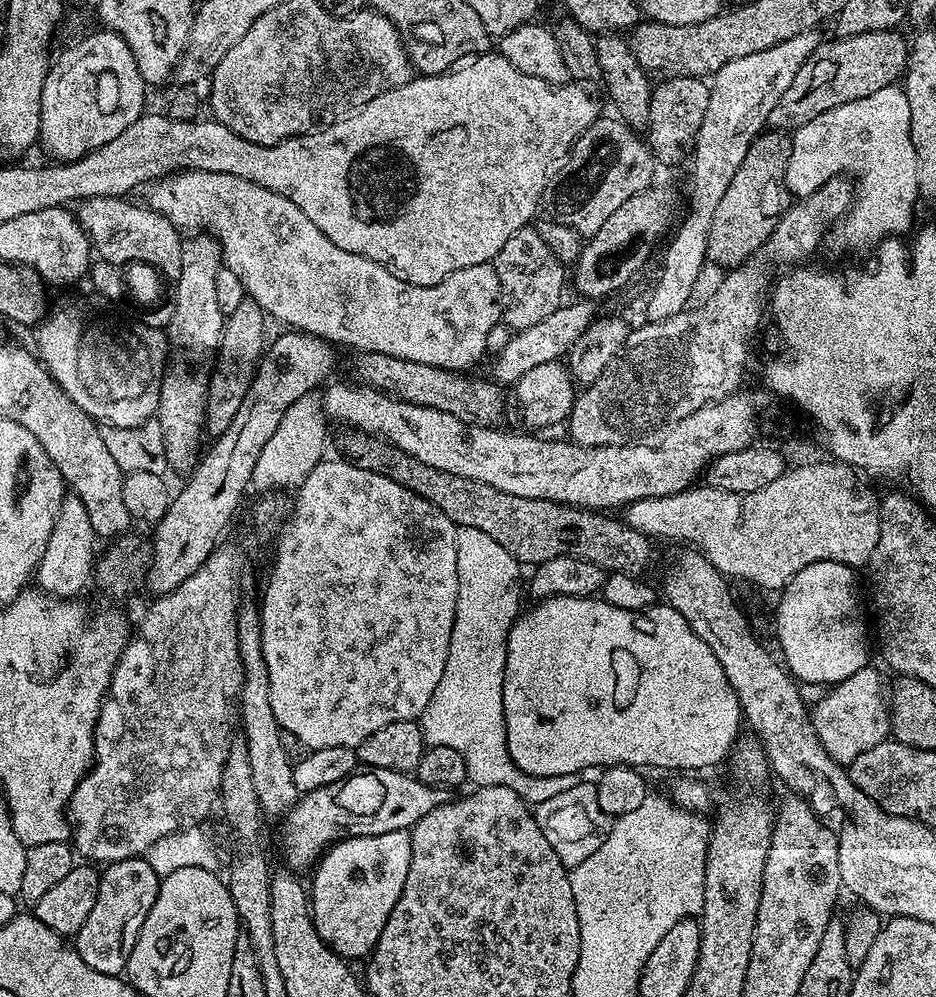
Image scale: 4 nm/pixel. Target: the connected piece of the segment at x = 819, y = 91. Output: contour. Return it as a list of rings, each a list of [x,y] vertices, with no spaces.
[[[896,30],[872,32],[833,38],[829,44],[821,42],[775,106],[767,127],[795,130],[806,126],[810,118],[834,110],[834,106],[846,106],[846,102],[866,98],[866,94],[874,94],[874,90],[893,87],[905,75],[910,57],[909,41],[903,40],[898,33]]]

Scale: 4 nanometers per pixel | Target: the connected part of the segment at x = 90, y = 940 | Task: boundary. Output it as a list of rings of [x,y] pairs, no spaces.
[[[144,858],[119,860],[100,872],[98,898],[94,898],[90,915],[86,917],[86,922],[82,922],[74,937],[75,950],[82,962],[90,966],[90,970],[98,970],[98,974],[120,976],[127,969],[130,950],[134,950],[134,942],[138,942],[142,922],[146,922],[146,914],[150,914],[154,898],[158,898],[160,881],[161,877],[156,875]]]

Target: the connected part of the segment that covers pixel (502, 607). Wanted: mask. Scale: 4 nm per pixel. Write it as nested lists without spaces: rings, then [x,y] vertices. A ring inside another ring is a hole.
[[[457,527],[456,549],[458,550],[458,602],[456,603],[456,613],[454,614],[454,626],[450,634],[446,670],[442,670],[442,678],[439,680],[438,686],[434,686],[434,694],[430,694],[430,702],[426,702],[426,710],[418,717],[418,723],[424,735],[425,745],[450,746],[450,750],[458,750],[458,754],[462,754],[462,762],[466,762],[468,780],[471,781],[471,783],[474,782],[473,785],[475,785],[476,788],[506,786],[506,790],[514,790],[514,794],[518,794],[530,806],[535,806],[545,802],[547,799],[553,798],[556,794],[560,794],[564,790],[568,790],[570,787],[578,786],[582,780],[575,772],[562,774],[561,776],[531,776],[530,773],[522,771],[514,762],[514,758],[510,758],[510,754],[508,753],[506,718],[504,717],[502,694],[504,693],[504,671],[506,670],[508,632],[512,629],[512,623],[516,621],[516,617],[519,616],[522,611],[522,603],[520,604],[520,571],[522,571],[522,565],[520,561],[513,558],[510,554],[510,550],[506,550],[506,546],[494,542],[494,538],[490,538],[490,534],[482,534],[482,530],[478,530],[477,528]]]

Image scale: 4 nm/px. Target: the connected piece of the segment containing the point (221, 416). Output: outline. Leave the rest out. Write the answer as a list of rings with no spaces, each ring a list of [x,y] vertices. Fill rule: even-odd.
[[[245,298],[233,314],[225,317],[223,336],[214,358],[214,370],[211,369],[209,375],[208,401],[204,407],[204,427],[209,437],[218,437],[237,423],[244,407],[244,398],[266,347],[266,322],[266,313],[251,298]]]

